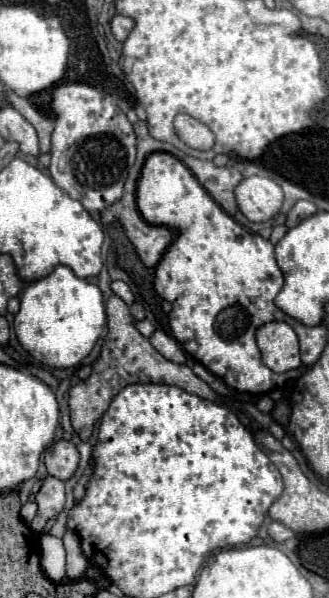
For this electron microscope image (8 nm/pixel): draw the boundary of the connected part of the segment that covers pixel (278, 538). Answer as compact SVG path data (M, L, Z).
M271 522L271 524L267 526L267 534L269 534L269 538L271 538L273 542L285 542L285 540L289 540L289 538L295 536L295 532L289 530L287 526L283 526L281 522Z

